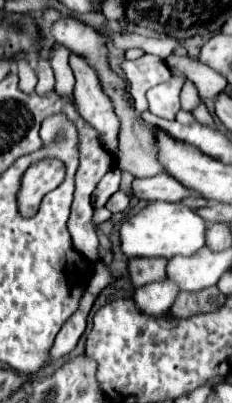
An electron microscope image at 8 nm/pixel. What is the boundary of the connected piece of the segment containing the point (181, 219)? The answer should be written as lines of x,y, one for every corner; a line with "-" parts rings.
149,203
137,215
129,217
121,229
121,251
127,257
165,257
171,259
175,255
193,255
205,245
207,223
183,203

